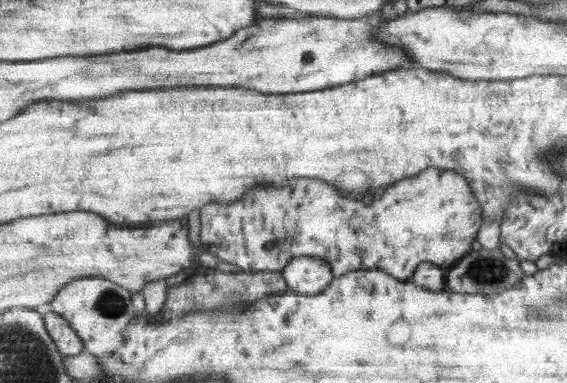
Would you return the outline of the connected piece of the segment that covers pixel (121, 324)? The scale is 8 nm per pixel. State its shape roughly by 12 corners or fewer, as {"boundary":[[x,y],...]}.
{"boundary":[[104,277],[68,283],[51,311],[100,359],[121,349],[133,293]]}

